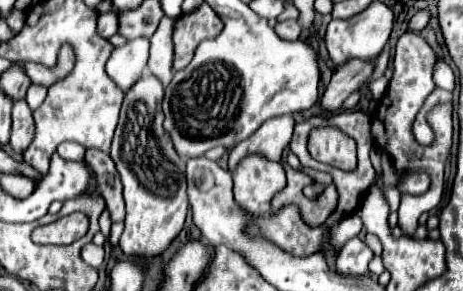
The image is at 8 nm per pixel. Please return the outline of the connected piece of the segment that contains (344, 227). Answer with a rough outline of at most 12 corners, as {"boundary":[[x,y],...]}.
{"boundary":[[356,214],[346,216],[330,230],[336,248],[358,236],[362,220]]}

